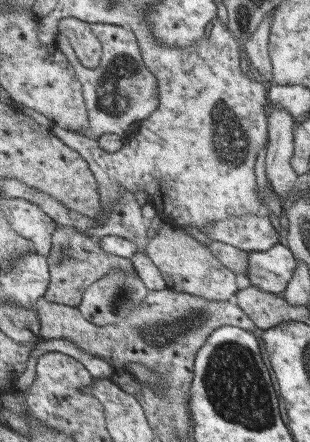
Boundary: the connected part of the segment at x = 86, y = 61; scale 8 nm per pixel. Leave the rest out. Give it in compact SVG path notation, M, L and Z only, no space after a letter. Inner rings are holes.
M62 18L58 21L57 30L58 34L66 36L80 64L87 69L96 69L104 53L97 37L88 30L88 24L77 18Z

